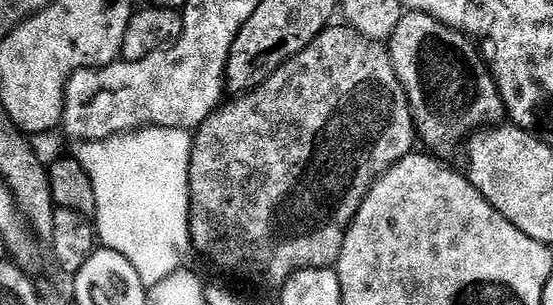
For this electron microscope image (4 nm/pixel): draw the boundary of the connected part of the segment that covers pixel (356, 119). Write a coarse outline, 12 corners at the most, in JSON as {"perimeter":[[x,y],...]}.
{"perimeter":[[329,26],[209,115],[192,251],[333,268],[418,139],[384,43]]}

